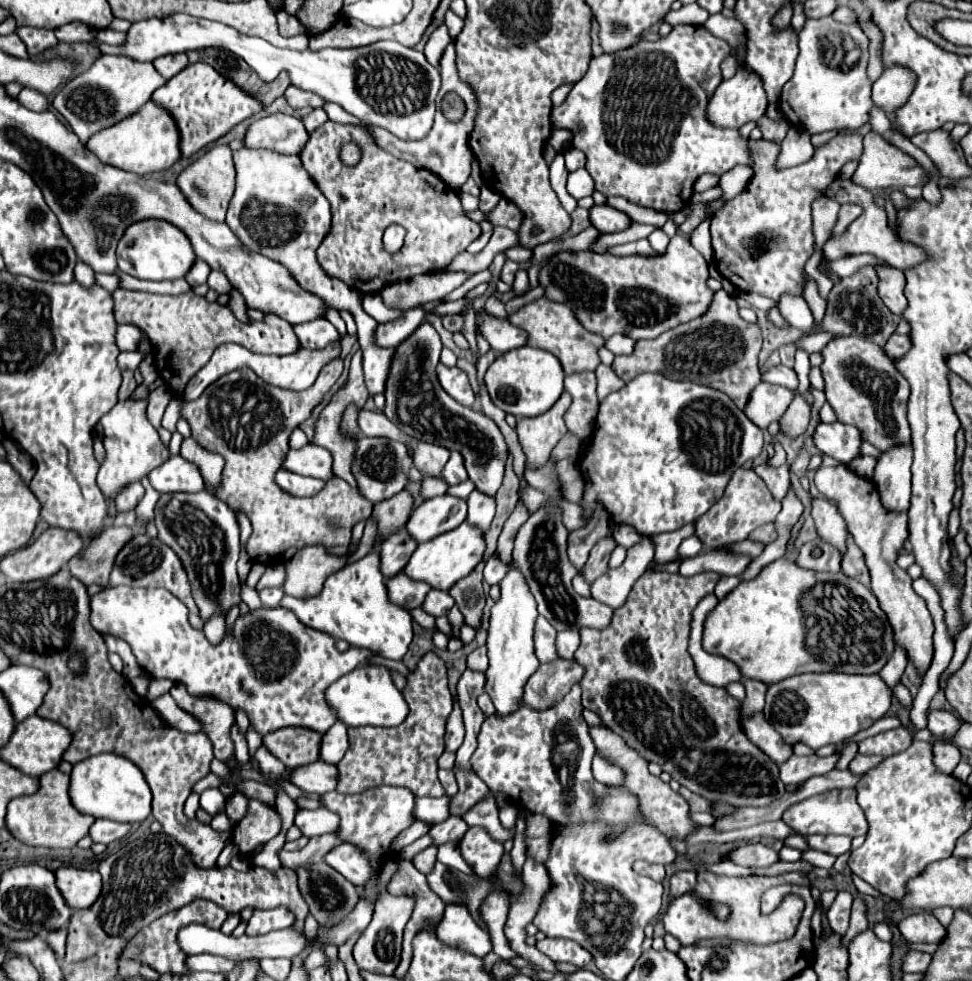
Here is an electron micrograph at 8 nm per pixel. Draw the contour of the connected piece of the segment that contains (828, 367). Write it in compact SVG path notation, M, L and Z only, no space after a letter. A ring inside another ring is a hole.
M841 335L833 337L821 349L821 355L821 375L825 381L827 403L835 409L841 423L855 425L863 433L863 439L873 443L879 451L911 441L907 423L909 383L895 369L895 363L883 353L879 345L859 337Z

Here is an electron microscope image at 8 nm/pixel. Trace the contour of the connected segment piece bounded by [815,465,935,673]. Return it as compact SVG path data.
M847 465L819 467L815 473L815 487L825 499L837 503L839 513L847 521L849 533L853 535L857 547L865 555L865 563L871 573L871 589L879 599L881 609L887 613L889 623L893 625L897 645L905 647L909 659L917 665L921 673L925 673L933 659L933 619L925 605L925 599L913 591L911 577L907 575L907 571L903 571L895 563L905 539L909 537L907 511L891 513L889 509L885 509L879 501L879 491L875 489L873 481L859 477Z

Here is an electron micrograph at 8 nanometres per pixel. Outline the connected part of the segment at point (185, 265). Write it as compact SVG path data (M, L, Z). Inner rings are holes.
M143 219L139 223L131 223L117 245L119 269L137 279L149 279L149 281L185 279L195 259L197 257L193 253L187 235L163 219Z

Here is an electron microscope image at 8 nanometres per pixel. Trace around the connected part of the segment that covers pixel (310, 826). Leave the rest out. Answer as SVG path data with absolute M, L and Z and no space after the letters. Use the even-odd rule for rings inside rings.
M301 809L295 817L295 825L301 829L305 837L335 833L335 829L339 827L339 815L329 809L315 809L315 811Z

